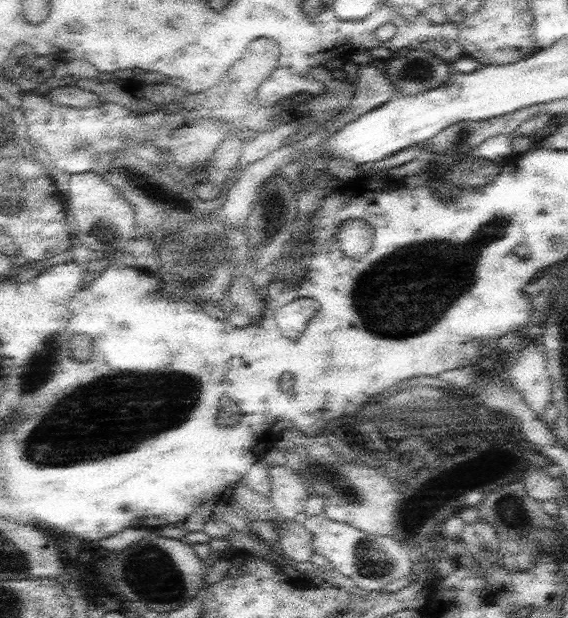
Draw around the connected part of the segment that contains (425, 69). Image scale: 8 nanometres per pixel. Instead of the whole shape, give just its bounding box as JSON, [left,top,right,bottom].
[386,45,451,97]

